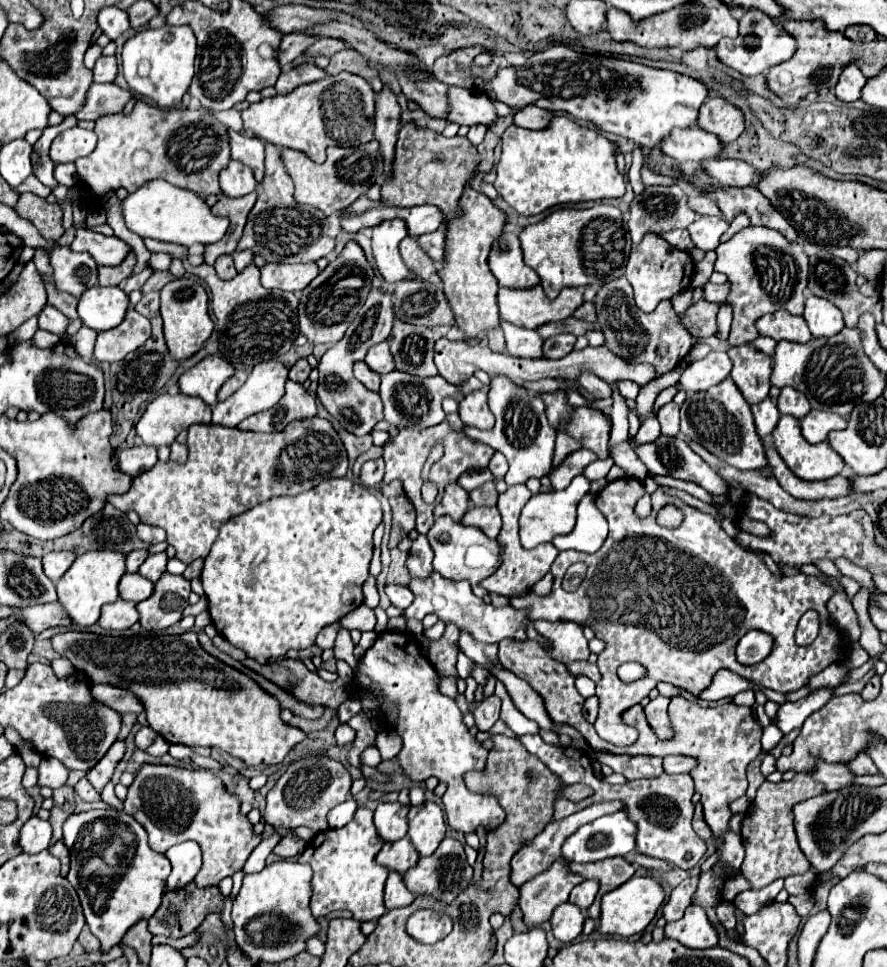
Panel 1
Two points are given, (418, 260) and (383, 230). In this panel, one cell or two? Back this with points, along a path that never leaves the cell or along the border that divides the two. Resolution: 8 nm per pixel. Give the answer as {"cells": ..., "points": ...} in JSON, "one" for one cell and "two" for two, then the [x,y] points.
{"cells":"two","points":[[407,236],[399,244],[399,250],[404,263],[412,269],[417,278]]}

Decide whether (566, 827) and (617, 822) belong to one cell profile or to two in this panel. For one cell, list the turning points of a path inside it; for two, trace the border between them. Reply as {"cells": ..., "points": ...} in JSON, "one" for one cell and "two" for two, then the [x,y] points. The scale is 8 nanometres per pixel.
{"cells":"two","points":[[562,856],[561,848],[564,841],[572,833],[578,831],[582,825],[591,823],[598,819],[598,817],[625,810]]}

